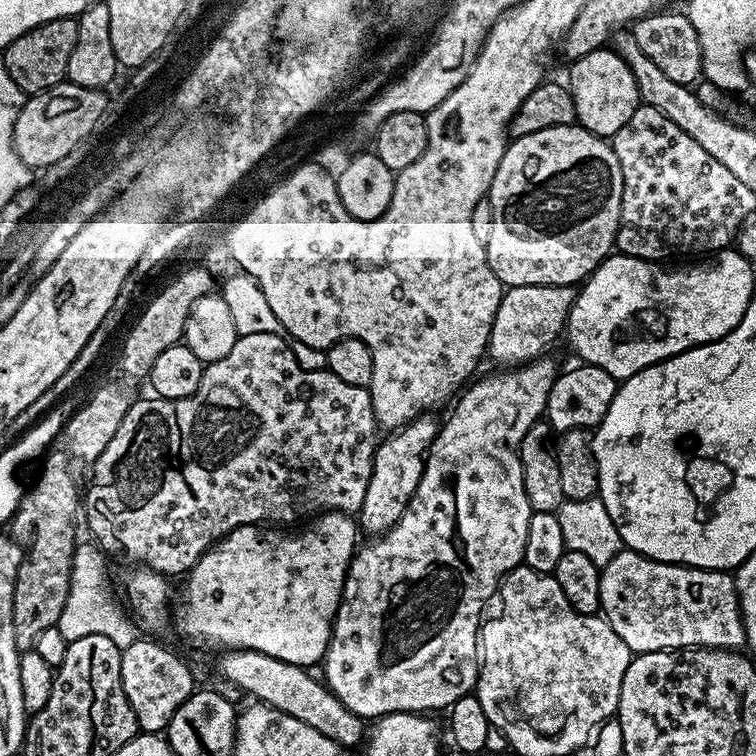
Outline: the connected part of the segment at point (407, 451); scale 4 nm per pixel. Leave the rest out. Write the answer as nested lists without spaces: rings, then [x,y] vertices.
[[[425,414],[403,424],[401,428],[389,431],[388,436],[376,445],[376,453],[372,459],[370,486],[366,486],[366,498],[362,498],[362,506],[358,513],[358,528],[368,538],[379,538],[391,530],[402,518],[414,490],[418,490],[418,482],[424,473],[424,462],[428,459],[428,448],[438,431],[438,420],[435,415]]]

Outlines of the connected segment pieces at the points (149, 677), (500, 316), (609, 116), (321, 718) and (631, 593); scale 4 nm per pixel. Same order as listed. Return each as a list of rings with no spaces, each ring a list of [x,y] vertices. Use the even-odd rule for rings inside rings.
[[[137,638],[120,653],[122,690],[126,690],[126,702],[130,702],[130,710],[134,710],[136,727],[144,734],[163,733],[170,718],[174,718],[174,710],[178,710],[197,687],[187,662],[156,640],[159,639]]]
[[[539,284],[538,286],[514,286],[508,288],[504,297],[500,299],[498,314],[494,314],[494,326],[490,330],[488,339],[487,355],[493,356],[500,366],[519,366],[527,364],[529,360],[543,357],[544,352],[556,340],[556,335],[561,335],[568,321],[568,311],[576,301],[577,289],[571,284],[562,286],[550,286],[549,284]]]
[[[605,46],[586,54],[582,58],[571,61],[566,79],[566,87],[574,98],[576,119],[581,128],[593,132],[595,136],[610,138],[626,122],[630,122],[630,114],[641,107],[638,83],[629,66],[611,47]]]
[[[241,648],[225,651],[221,656],[224,656],[220,660],[221,674],[234,687],[249,692],[253,701],[268,704],[274,710],[282,710],[282,714],[290,714],[290,718],[298,718],[298,722],[306,722],[306,726],[314,726],[318,734],[326,734],[326,738],[344,748],[355,749],[356,743],[365,739],[366,724],[362,717],[346,710],[346,706],[338,702],[323,679],[316,677],[315,680],[308,668],[270,658],[270,654],[258,654],[254,650]]]
[[[620,551],[600,569],[600,612],[634,654],[685,648],[745,647],[736,581],[727,571],[688,568]]]

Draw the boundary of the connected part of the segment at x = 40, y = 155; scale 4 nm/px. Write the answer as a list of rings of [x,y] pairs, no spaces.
[[[66,83],[56,84],[50,90],[29,95],[18,114],[18,122],[14,122],[14,132],[16,133],[17,148],[20,148],[20,155],[24,156],[24,159],[31,164],[44,164],[62,156],[80,136],[83,136],[84,132],[88,131],[88,128],[92,127],[100,109],[110,104],[109,98],[104,95],[105,93],[98,88],[84,91]]]

